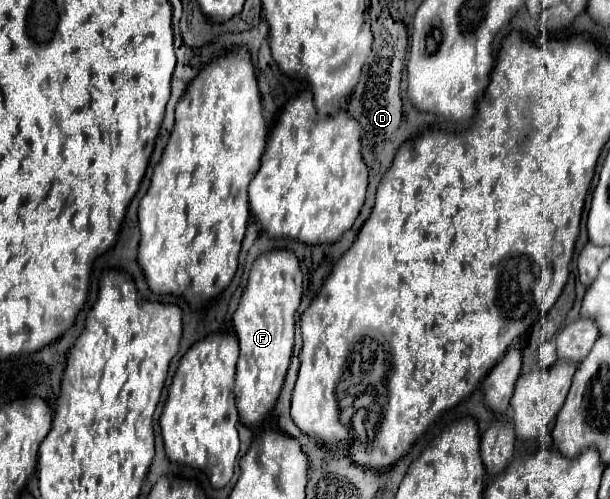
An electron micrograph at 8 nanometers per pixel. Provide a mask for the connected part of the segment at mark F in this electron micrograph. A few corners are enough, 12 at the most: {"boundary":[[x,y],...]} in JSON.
{"boundary":[[290,250],[252,266],[234,314],[236,408],[256,428],[294,346],[302,272]]}

